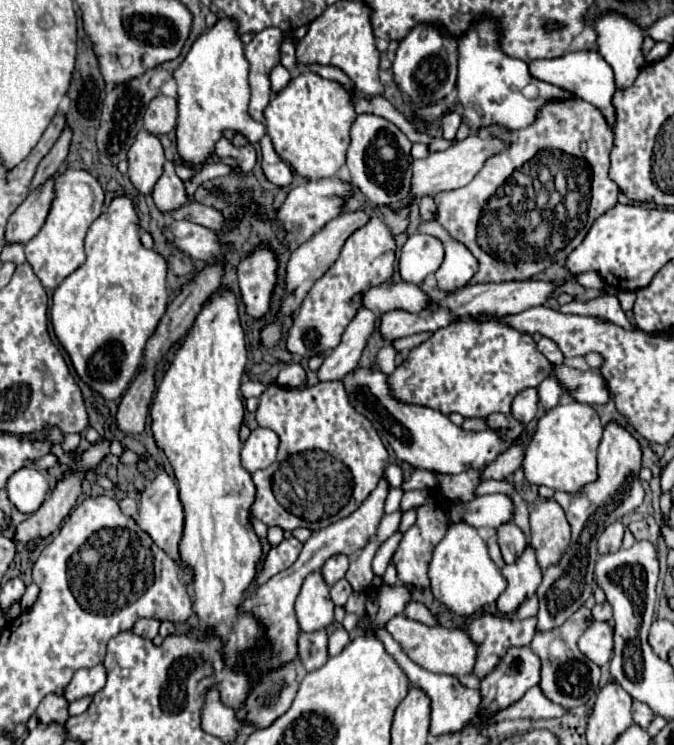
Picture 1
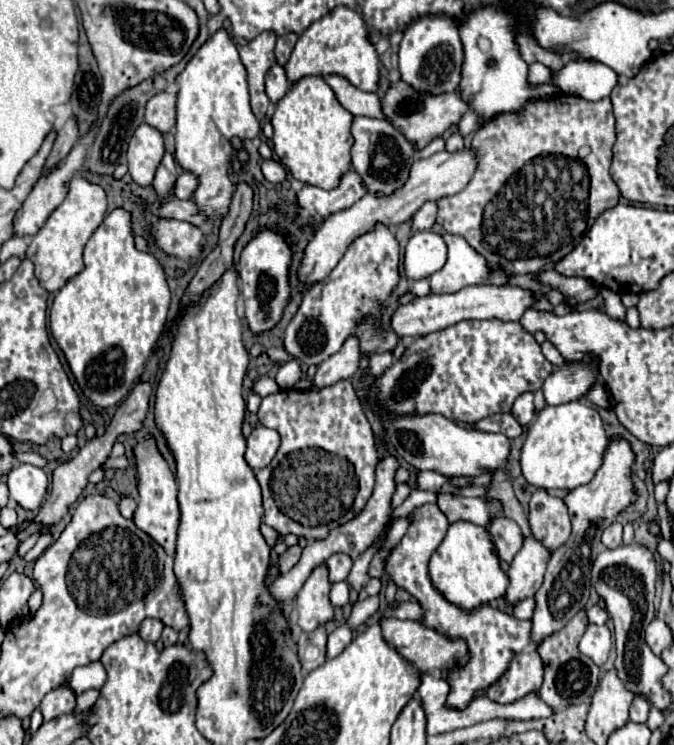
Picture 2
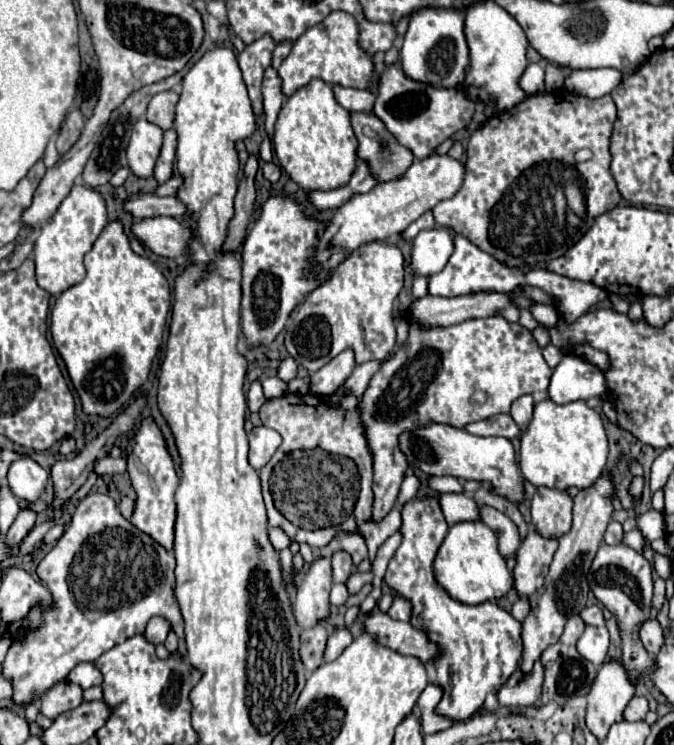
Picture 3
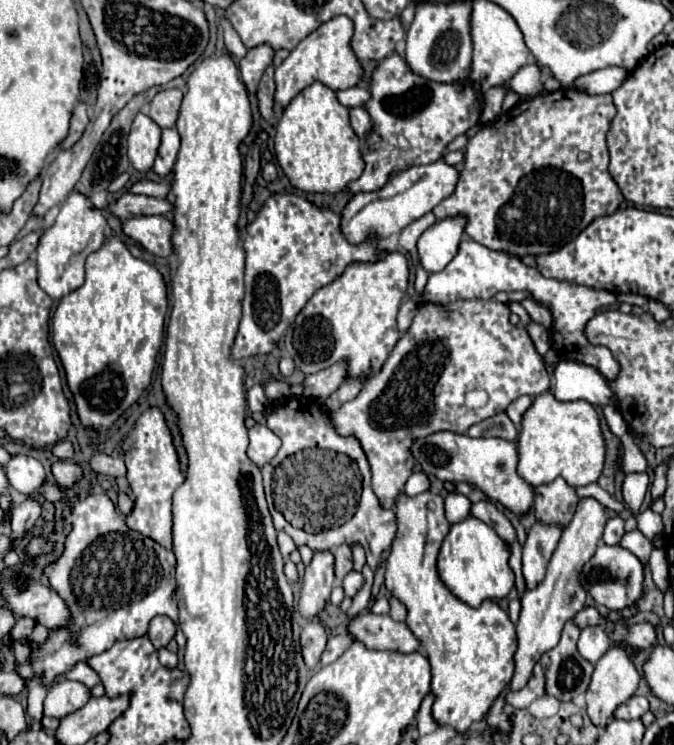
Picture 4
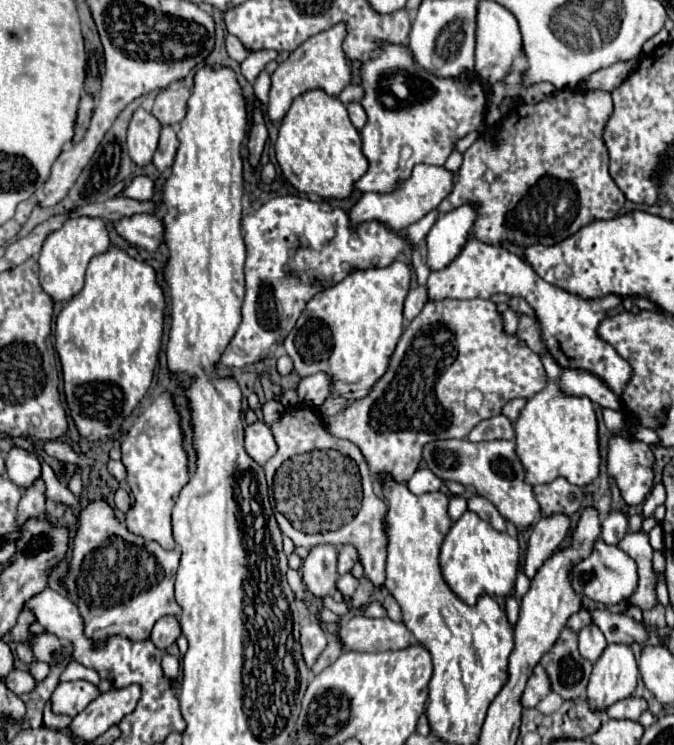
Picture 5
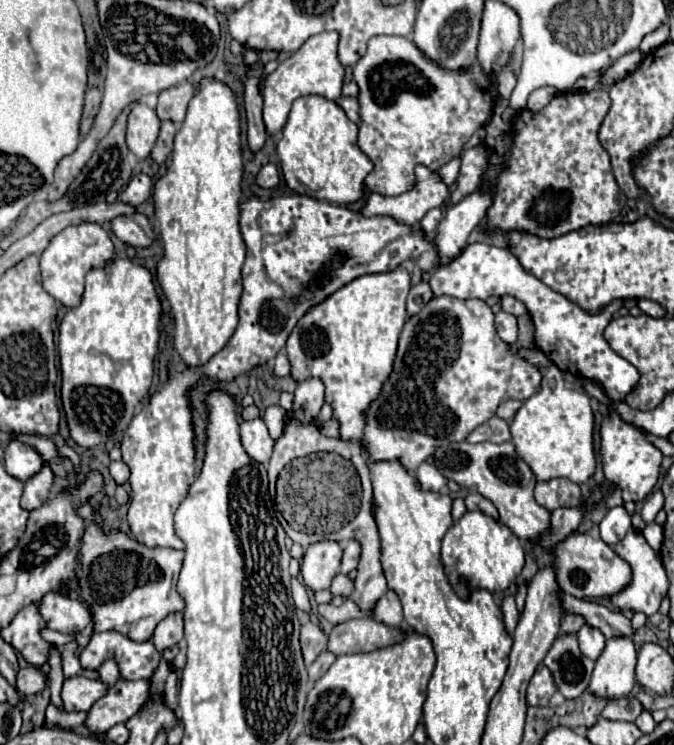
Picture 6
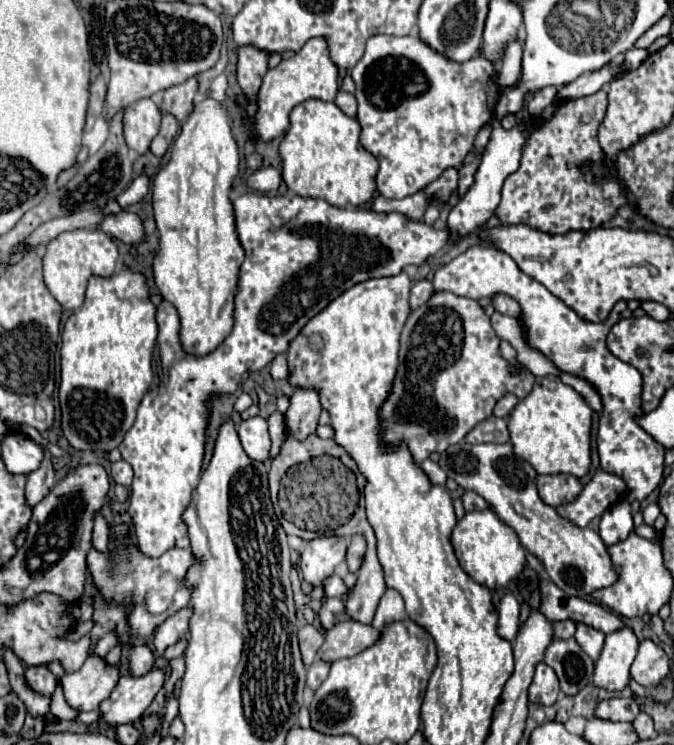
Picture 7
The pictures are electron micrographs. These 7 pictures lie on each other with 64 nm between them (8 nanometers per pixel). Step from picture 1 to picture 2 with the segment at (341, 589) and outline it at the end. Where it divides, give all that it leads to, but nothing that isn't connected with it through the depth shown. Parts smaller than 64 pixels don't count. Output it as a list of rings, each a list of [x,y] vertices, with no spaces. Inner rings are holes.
[[[346,581],[334,583],[331,586],[329,598],[334,607],[343,607],[349,604],[350,586]]]

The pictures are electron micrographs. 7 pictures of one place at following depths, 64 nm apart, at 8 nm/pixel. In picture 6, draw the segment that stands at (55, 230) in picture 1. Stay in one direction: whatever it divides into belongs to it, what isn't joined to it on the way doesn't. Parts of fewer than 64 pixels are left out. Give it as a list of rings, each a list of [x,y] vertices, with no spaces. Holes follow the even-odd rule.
[[[84,222],[78,226],[66,226],[60,234],[56,234],[50,240],[48,248],[40,256],[44,290],[54,300],[62,302],[66,308],[72,308],[72,304],[80,304],[86,272],[100,264],[108,264],[108,260],[112,260],[112,258],[114,258],[114,244],[112,244],[108,232],[100,224]]]

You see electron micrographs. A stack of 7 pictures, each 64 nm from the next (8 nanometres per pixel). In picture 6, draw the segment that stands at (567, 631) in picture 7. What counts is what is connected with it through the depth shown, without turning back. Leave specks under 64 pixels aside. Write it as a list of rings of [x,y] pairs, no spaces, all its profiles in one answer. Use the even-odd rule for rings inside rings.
[[[568,614],[564,620],[562,620],[562,634],[574,634],[578,632],[582,626],[586,624],[584,616],[578,616],[578,614]]]

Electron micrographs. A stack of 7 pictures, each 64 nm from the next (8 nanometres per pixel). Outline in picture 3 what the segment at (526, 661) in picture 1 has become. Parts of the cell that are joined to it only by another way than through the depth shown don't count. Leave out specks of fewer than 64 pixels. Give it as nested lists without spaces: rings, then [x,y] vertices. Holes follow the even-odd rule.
[[[540,660],[534,662],[534,668],[530,672],[522,672],[518,666],[516,672],[498,688],[496,698],[502,706],[512,708],[530,706],[540,698],[542,680],[544,680],[544,668]]]

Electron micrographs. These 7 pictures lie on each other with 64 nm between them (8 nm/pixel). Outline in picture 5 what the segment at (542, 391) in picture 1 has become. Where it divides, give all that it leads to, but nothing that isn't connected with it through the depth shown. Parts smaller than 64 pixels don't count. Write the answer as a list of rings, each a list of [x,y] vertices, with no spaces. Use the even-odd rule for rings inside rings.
[[[562,368],[558,386],[560,392],[566,396],[586,396],[594,404],[600,404],[602,408],[612,408],[612,410],[622,408],[620,398],[606,386],[606,382],[588,370]]]

